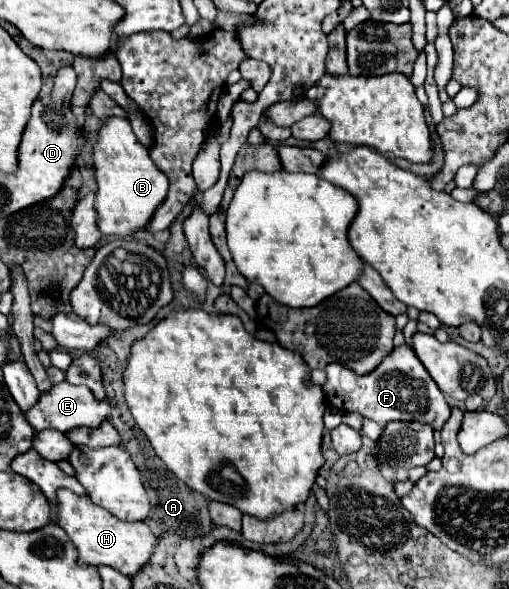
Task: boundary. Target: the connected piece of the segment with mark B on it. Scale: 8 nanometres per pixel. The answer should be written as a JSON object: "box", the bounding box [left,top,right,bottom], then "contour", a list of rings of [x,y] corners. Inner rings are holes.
{"box":[92,116,168,236],"contour":[[[108,116],[106,120],[102,120],[100,130],[96,134],[94,148],[92,148],[92,158],[94,158],[94,174],[96,174],[96,184],[98,184],[96,212],[100,216],[100,220],[98,220],[100,232],[104,236],[128,236],[138,228],[146,228],[146,222],[148,222],[150,214],[154,214],[156,206],[166,196],[168,180],[166,180],[164,172],[160,172],[154,166],[154,162],[148,156],[148,148],[138,142],[138,138],[134,136],[134,132],[130,128],[130,122],[126,118]]]}

